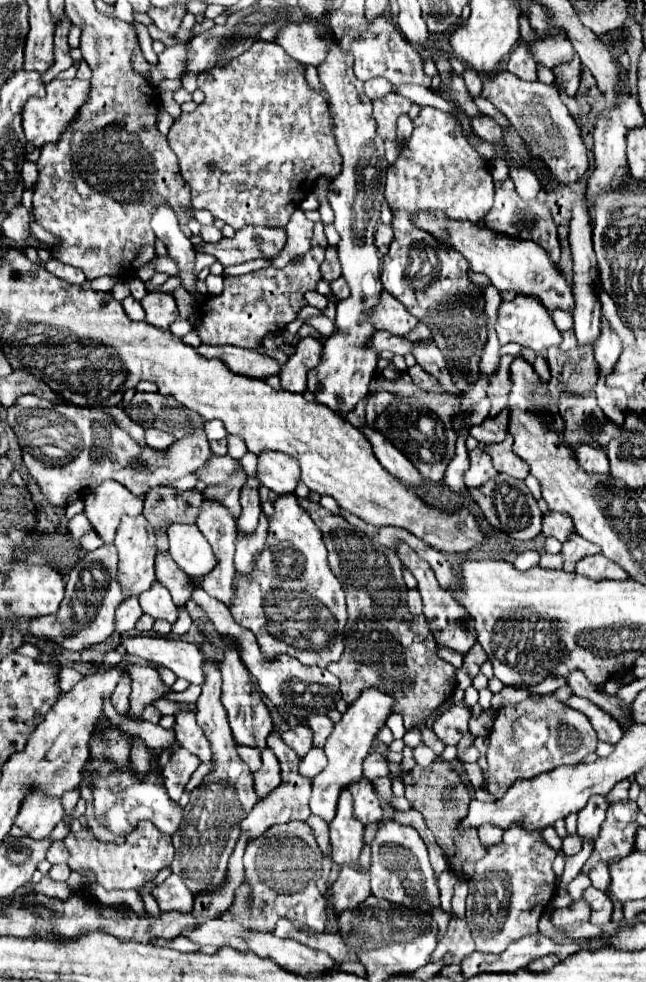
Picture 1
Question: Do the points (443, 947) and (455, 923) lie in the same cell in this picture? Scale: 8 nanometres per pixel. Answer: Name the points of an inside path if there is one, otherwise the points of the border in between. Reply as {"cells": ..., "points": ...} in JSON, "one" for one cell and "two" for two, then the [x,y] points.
{"cells":"one","points":[[456,937]]}

